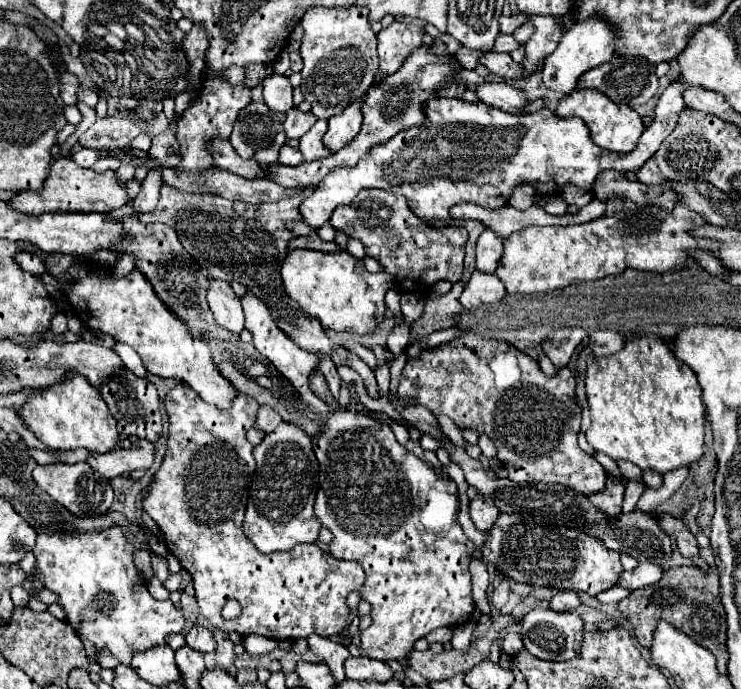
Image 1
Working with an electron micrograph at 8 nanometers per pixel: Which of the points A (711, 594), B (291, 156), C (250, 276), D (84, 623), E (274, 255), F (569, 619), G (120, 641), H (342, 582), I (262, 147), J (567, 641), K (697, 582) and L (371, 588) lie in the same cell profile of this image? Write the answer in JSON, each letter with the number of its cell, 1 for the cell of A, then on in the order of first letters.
{"A":1,"B":2,"C":3,"D":4,"E":3,"F":5,"G":4,"H":6,"I":7,"J":5,"K":1,"L":8}

